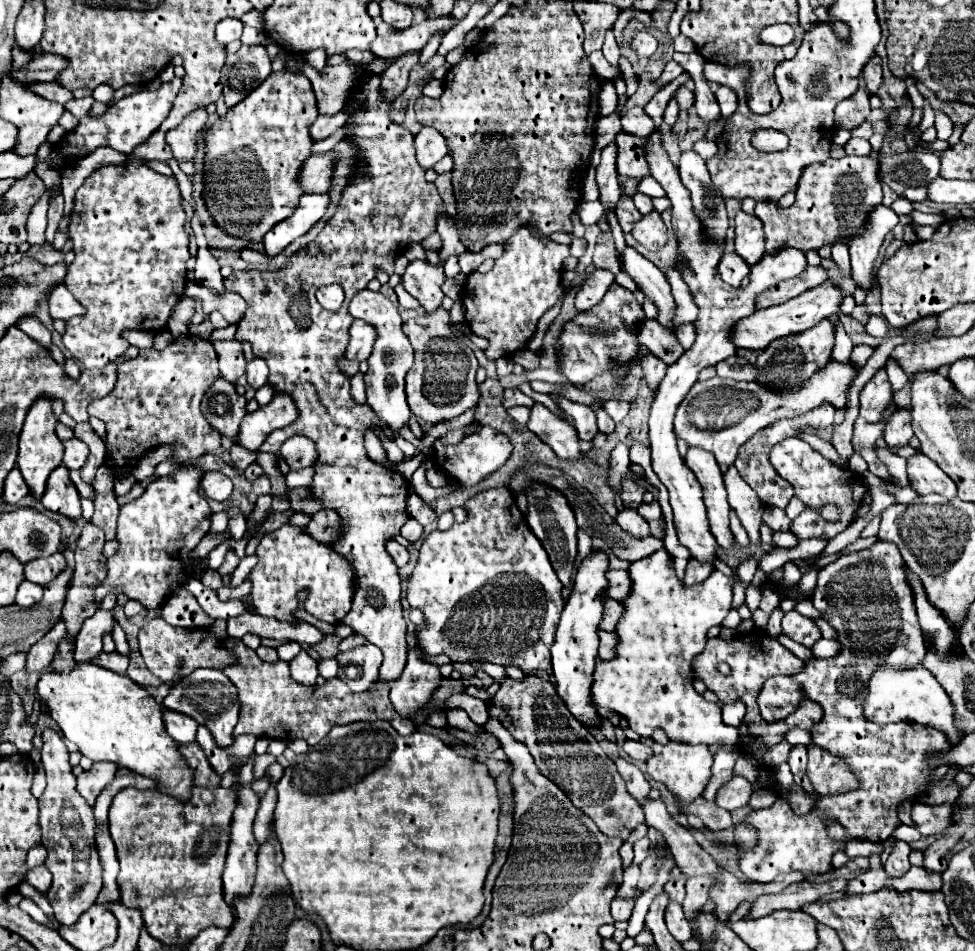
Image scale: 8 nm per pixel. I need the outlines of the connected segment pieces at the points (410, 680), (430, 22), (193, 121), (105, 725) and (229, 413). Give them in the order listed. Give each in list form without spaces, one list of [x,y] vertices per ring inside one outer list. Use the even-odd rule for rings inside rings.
[[[410,646],[408,650],[408,664],[402,676],[392,682],[390,700],[394,710],[404,718],[414,718],[434,696],[434,692],[442,684],[442,676],[436,664],[430,664],[422,658],[424,652],[420,648]]]
[[[444,14],[440,18],[428,18],[420,24],[412,24],[406,30],[388,28],[388,24],[380,22],[378,24],[378,36],[370,44],[370,50],[384,60],[396,60],[404,52],[422,50],[432,36],[444,36],[458,22],[460,20],[454,14]]]
[[[198,110],[198,112],[192,112],[180,126],[176,126],[166,134],[166,142],[170,144],[176,160],[184,160],[184,158],[192,160],[196,156],[198,152],[196,138],[200,130],[206,126],[206,122],[208,122],[206,110]]]
[[[76,662],[74,668],[66,672],[44,672],[42,678],[36,684],[38,702],[42,708],[48,710],[48,716],[58,724],[62,734],[78,746],[78,750],[88,756],[94,762],[108,760],[118,766],[130,768],[134,772],[140,772],[144,776],[156,778],[160,782],[160,792],[176,796],[180,800],[186,800],[192,790],[192,772],[188,764],[184,764],[184,758],[176,750],[176,742],[164,732],[162,724],[162,706],[134,680],[128,676],[108,672],[106,668],[98,668],[96,664],[80,664]]]
[[[218,378],[214,382],[214,386],[208,390],[208,394],[202,400],[202,412],[204,418],[228,440],[236,442],[238,430],[240,430],[240,422],[242,418],[248,414],[246,412],[246,400],[244,396],[234,394],[234,386],[230,384],[218,384],[224,378]],[[220,392],[228,392],[228,394],[220,394]]]

